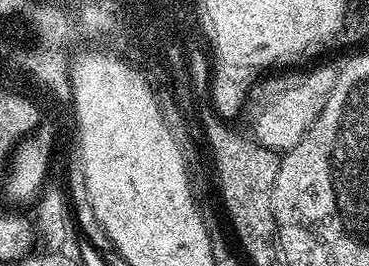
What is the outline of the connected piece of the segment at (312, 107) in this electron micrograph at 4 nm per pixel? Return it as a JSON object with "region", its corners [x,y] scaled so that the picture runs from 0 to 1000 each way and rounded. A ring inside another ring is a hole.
{"region":[[[859,248],[851,263],[813,263],[721,289],[705,316],[688,320],[675,357],[669,489],[680,519],[718,560],[778,571],[799,556],[799,541],[821,526],[821,511],[848,477],[864,421],[875,421],[875,391],[886,391],[886,361],[897,361],[897,331],[908,331],[913,263],[905,252]],[[751,504],[794,508],[786,519],[751,519]]]}

